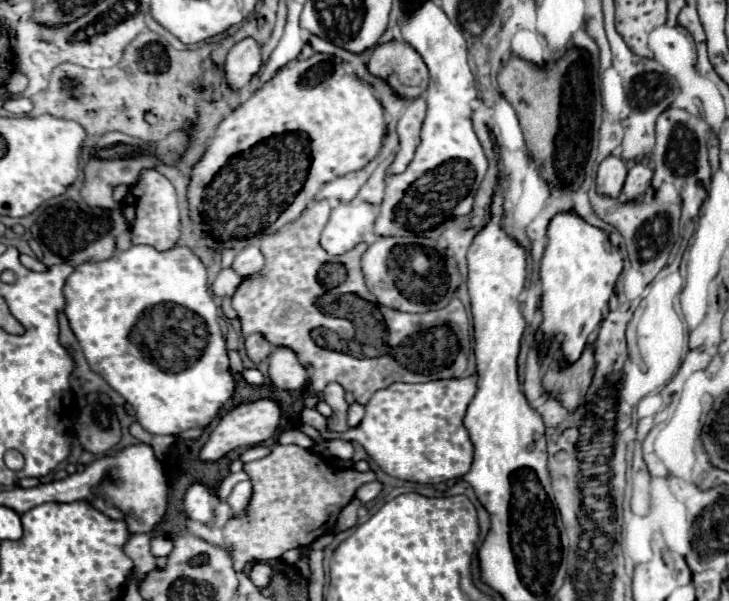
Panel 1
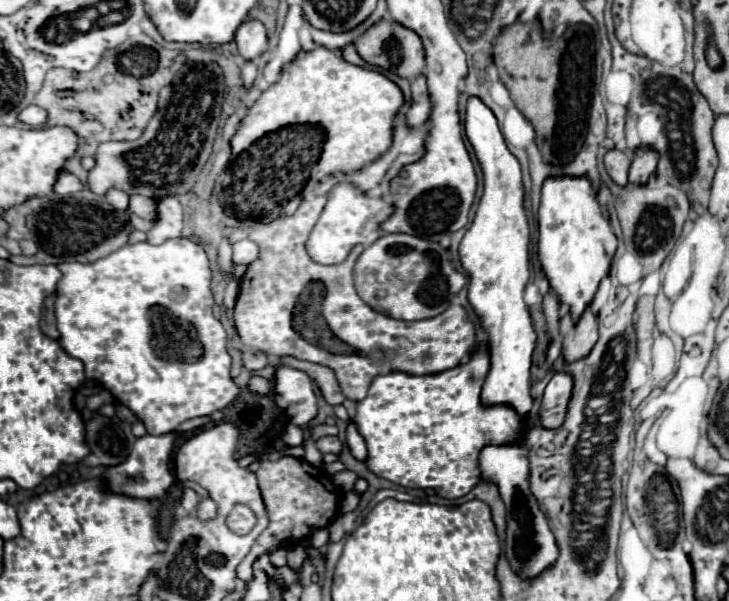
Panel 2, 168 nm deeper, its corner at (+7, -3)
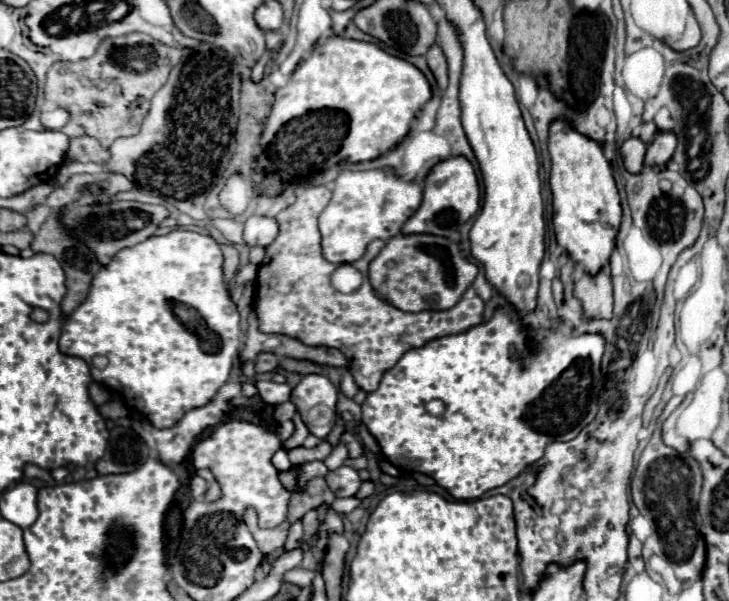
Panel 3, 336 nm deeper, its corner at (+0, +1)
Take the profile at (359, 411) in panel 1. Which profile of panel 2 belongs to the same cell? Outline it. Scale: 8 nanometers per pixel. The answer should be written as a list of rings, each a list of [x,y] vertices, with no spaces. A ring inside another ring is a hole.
[[[349,421],[349,425],[347,425],[347,445],[349,445],[351,455],[353,455],[355,459],[365,461],[365,457],[367,457],[367,447],[365,447],[365,441],[363,441],[363,437],[359,435],[359,431],[357,431],[357,427],[355,427],[353,421]]]

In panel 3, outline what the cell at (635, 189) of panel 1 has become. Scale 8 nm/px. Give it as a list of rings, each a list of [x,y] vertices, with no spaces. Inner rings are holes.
[[[660,131],[656,139],[648,145],[646,165],[664,165],[676,149],[676,135],[672,131]]]

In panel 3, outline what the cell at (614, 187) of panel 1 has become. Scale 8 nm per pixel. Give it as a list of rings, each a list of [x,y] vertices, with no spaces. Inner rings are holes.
[[[630,137],[622,143],[620,147],[622,159],[624,159],[624,167],[630,173],[640,173],[644,167],[644,155],[646,155],[646,143],[638,137]]]

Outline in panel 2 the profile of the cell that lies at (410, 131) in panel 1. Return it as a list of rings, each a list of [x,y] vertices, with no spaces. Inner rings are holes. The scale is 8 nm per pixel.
[[[417,77],[411,81],[411,107],[407,111],[407,127],[409,129],[417,129],[421,127],[427,117],[429,117],[429,93],[427,93],[427,83],[425,77]]]

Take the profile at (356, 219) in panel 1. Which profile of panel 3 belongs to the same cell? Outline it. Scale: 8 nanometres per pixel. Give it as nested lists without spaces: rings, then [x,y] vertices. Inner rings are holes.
[[[388,167],[374,171],[344,171],[334,181],[332,201],[320,215],[324,257],[336,265],[354,263],[374,239],[388,241],[390,237],[400,235],[402,225],[420,207],[422,189],[422,183],[400,181],[396,171]]]

